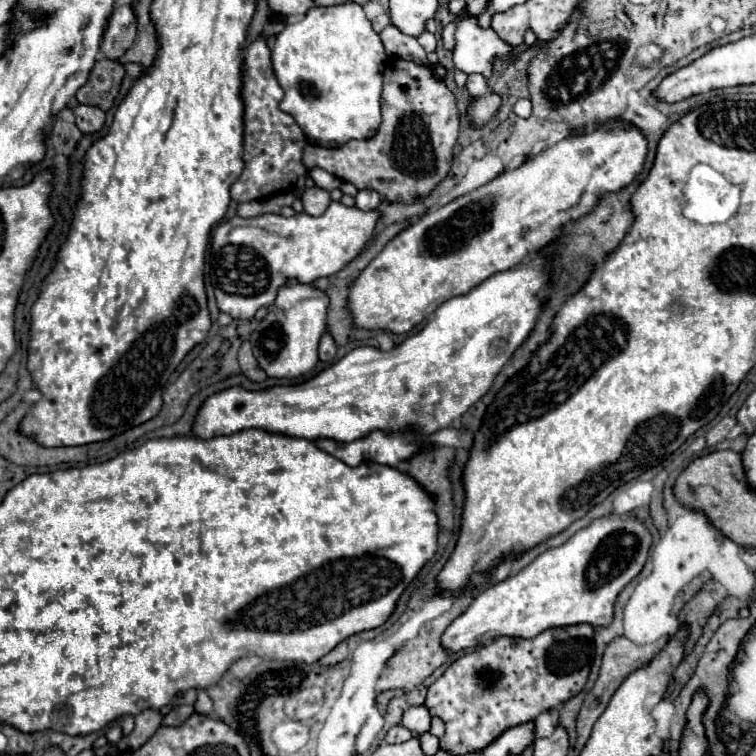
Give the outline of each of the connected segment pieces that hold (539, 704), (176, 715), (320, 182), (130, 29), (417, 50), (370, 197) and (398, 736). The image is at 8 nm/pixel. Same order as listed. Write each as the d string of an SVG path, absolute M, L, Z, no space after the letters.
M571 625L557 627L539 633L533 639L521 637L499 637L489 641L487 645L459 657L447 671L429 687L427 693L427 709L431 715L437 715L445 721L445 735L441 739L441 747L453 755L473 753L487 747L497 735L513 725L521 725L525 721L535 719L541 711L553 709L559 703L571 699L579 693L589 677L589 669L593 663L595 645L593 645L593 627L591 625Z
M179 705L175 709L171 709L165 717L163 717L163 725L181 725L187 717L193 715L193 707L191 705Z
M319 167L311 169L311 171L309 171L309 175L313 177L313 181L315 181L315 185L317 185L317 187L327 189L327 191L333 191L333 189L337 189L337 187L341 185L341 181L339 181L335 175L331 175L331 173L327 173L327 171L319 169Z
M123 5L113 9L111 21L107 21L107 31L103 35L101 51L109 59L119 59L135 39L137 33L137 15L133 5Z
M387 25L381 31L381 41L385 45L385 51L393 57L401 57L401 59L409 59L415 63L427 63L427 53L425 49L419 45L419 41L411 35L401 33L395 25Z
M363 189L363 191L359 191L357 197L355 197L355 201L357 201L355 207L361 209L361 211L371 211L371 209L377 209L377 207L379 207L381 199L383 199L383 197L381 197L377 191Z
M393 725L393 727L387 731L385 741L387 741L387 743L403 743L403 741L407 741L407 739L411 739L411 737L413 737L413 733L411 733L407 727L403 727L403 725Z

